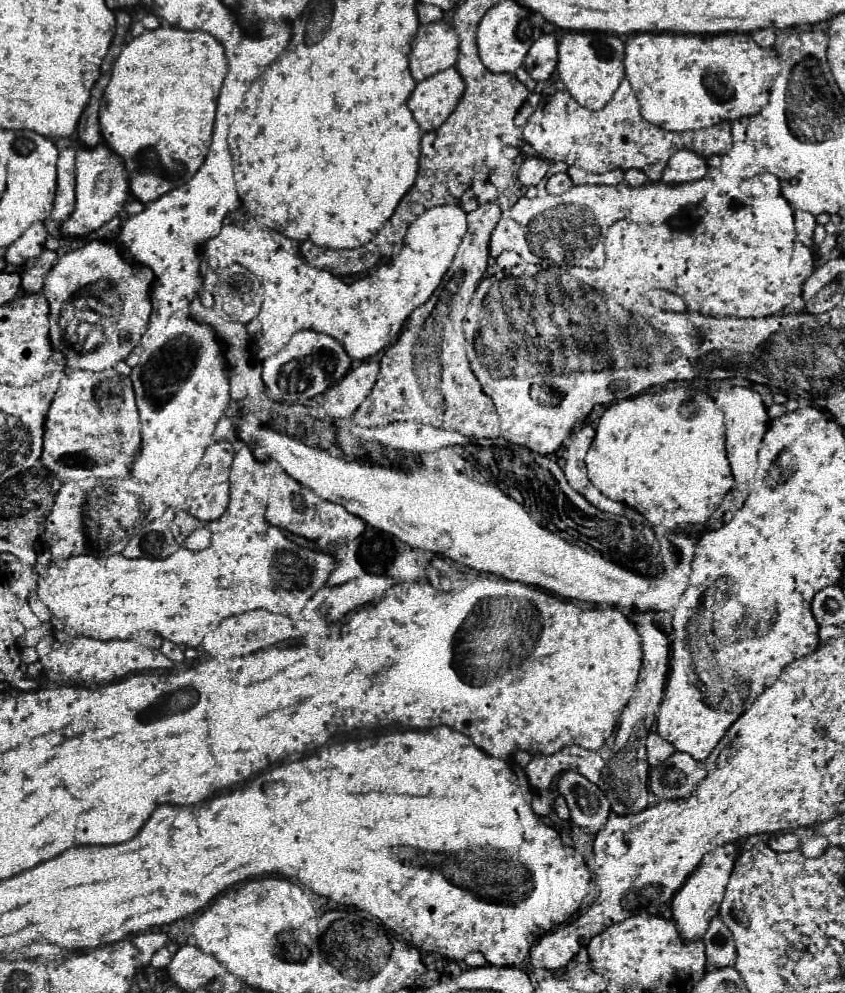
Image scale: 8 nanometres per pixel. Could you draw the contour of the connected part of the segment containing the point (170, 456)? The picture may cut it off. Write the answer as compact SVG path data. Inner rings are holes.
M182 311L170 317L166 333L166 345L130 375L140 433L130 477L140 483L152 483L162 475L192 475L212 445L214 427L228 407L228 379L212 329Z

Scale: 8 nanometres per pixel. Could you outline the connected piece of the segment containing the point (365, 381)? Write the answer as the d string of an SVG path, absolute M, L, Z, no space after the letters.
M364 361L322 397L322 411L334 419L348 419L368 397L378 379L378 363Z

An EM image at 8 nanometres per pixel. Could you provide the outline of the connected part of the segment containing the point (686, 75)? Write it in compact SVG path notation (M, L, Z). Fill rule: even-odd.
M636 33L626 39L626 79L640 101L642 117L668 131L696 131L740 117L760 113L770 89L780 75L780 59L774 49L760 47L748 33L718 33L718 35L680 35L680 33Z

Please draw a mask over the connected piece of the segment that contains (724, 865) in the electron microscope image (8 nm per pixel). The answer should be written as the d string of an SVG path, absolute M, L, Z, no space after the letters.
M724 845L718 847L710 861L700 865L686 881L684 885L676 891L674 899L672 899L672 919L678 927L678 935L684 943L690 943L694 939L700 939L710 923L710 919L720 911L720 903L724 899L724 891L726 891L726 883L730 877L730 869L732 869L732 859L734 859L734 845Z

